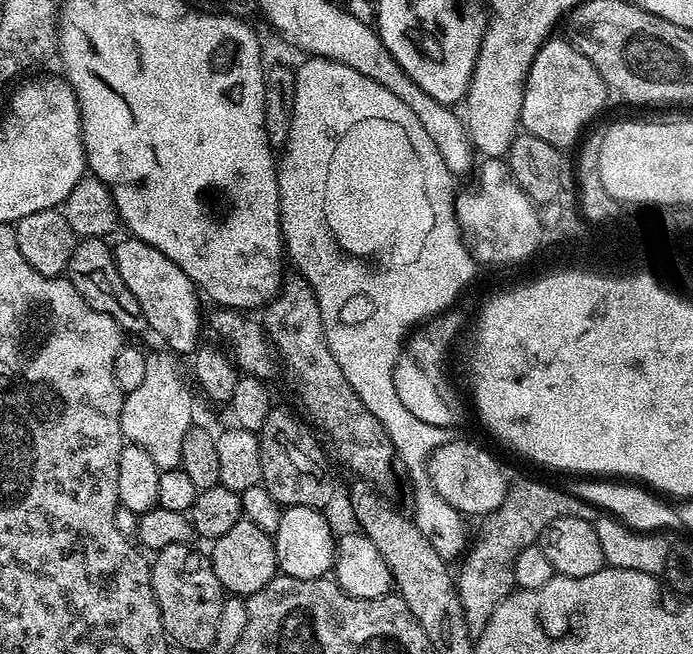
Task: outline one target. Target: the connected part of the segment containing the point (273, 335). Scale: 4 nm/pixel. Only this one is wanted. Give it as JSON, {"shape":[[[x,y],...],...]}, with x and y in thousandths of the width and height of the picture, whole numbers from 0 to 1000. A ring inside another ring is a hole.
{"shape":[[[421,419],[411,427],[404,437],[404,448],[380,472],[378,494],[403,549],[408,555],[411,550],[417,566],[427,573],[440,621],[473,659],[475,670],[485,677],[492,706],[509,722],[506,726],[538,743],[557,739],[566,728],[566,709],[569,716],[563,670],[551,645],[545,645],[545,639],[528,627],[517,602],[511,602],[488,554],[482,554],[482,541],[476,541],[476,529],[470,529],[468,494],[456,453],[437,422]]]}

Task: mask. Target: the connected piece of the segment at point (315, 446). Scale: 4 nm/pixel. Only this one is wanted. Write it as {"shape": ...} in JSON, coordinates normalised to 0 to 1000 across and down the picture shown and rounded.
{"shape":[[[395,621],[390,633],[384,633],[384,645],[378,645],[374,657],[375,693],[378,694],[378,725],[375,732],[381,748],[410,777],[427,774],[444,774],[456,778],[472,778],[472,771],[478,768],[479,757],[485,752],[485,740],[479,735],[479,728],[473,723],[473,703],[468,699],[468,691],[462,687],[459,674],[450,668],[450,661],[426,636],[421,630],[404,621]]]}

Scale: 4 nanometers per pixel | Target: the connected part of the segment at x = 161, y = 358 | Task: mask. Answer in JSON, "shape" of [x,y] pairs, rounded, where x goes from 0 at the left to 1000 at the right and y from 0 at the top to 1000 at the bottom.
{"shape":[[[215,537],[211,550],[211,578],[188,596],[179,607],[173,650],[183,677],[199,682],[216,694],[222,713],[232,719],[260,714],[263,700],[263,670],[268,657],[280,651],[277,642],[277,599],[266,583],[266,569],[260,564],[255,540]]]}

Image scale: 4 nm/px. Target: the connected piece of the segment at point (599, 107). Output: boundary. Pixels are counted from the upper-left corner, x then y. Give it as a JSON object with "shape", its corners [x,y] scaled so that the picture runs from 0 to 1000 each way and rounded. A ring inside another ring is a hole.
{"shape":[[[794,58],[782,69],[765,101],[756,127],[750,196],[782,211],[782,217],[820,229],[831,213],[838,213],[837,200],[870,168],[879,141],[851,90],[837,81],[820,58],[802,60]]]}

